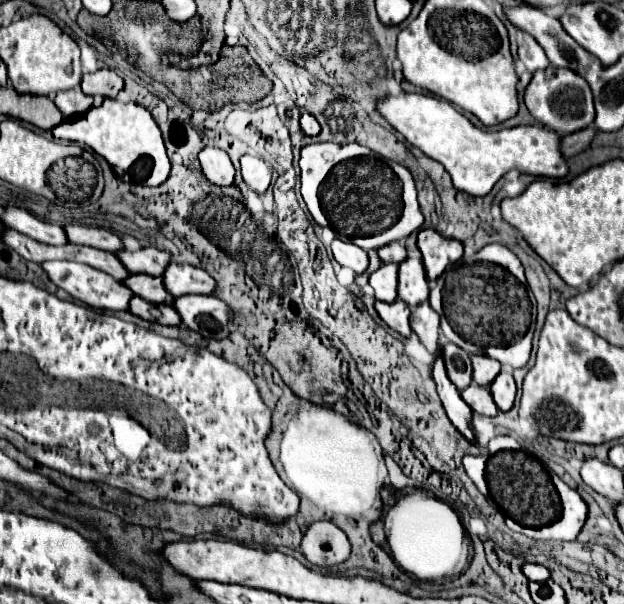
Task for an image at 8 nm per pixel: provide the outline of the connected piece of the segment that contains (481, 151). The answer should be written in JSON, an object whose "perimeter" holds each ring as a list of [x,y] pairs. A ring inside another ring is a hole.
{"perimeter":[[[424,93],[384,95],[376,99],[376,109],[410,145],[442,163],[456,189],[470,195],[488,195],[496,181],[510,169],[550,179],[560,179],[568,173],[566,161],[560,153],[560,135],[550,129],[518,125],[494,133],[482,131],[458,113],[452,103]]]}

